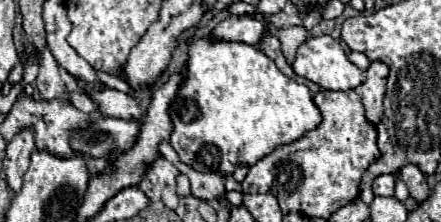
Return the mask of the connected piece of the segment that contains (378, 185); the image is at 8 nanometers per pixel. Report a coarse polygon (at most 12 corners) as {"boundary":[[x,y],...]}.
{"boundary":[[394,177],[374,179],[374,195],[394,195]]}

